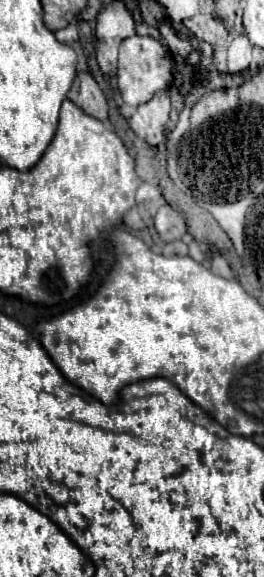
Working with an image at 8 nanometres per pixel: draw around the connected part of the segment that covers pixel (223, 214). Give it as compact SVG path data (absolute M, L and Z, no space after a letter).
M234 201L224 205L210 205L212 217L228 233L238 255L244 255L244 221L246 221L246 201Z

